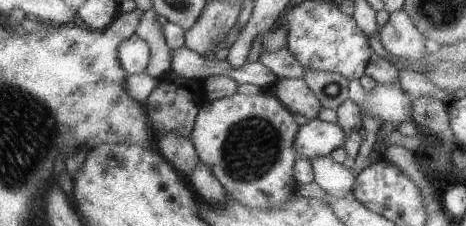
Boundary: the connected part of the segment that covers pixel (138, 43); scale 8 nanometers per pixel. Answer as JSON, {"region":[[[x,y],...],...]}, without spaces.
{"region":[[[136,33],[124,39],[120,45],[118,45],[118,59],[120,59],[120,65],[122,69],[132,74],[138,74],[144,72],[144,69],[148,67],[150,61],[151,47],[148,42],[142,37],[138,37]]]}

